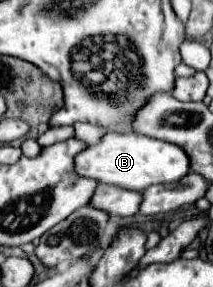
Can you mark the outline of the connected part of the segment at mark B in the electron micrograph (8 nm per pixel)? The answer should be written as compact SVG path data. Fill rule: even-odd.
M107 133L101 143L87 147L75 159L75 169L79 175L93 177L99 183L109 183L125 187L131 191L145 191L155 183L175 183L191 173L187 153L173 143L143 137L137 133Z

